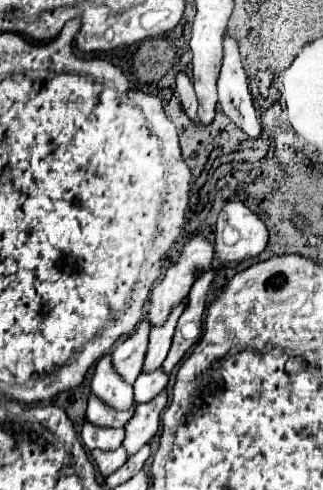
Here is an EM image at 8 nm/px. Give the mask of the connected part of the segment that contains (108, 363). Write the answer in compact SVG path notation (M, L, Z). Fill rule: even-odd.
M106 354L98 360L96 372L92 378L92 394L100 400L106 400L112 408L128 408L134 400L132 384L128 384L112 366L112 356Z

